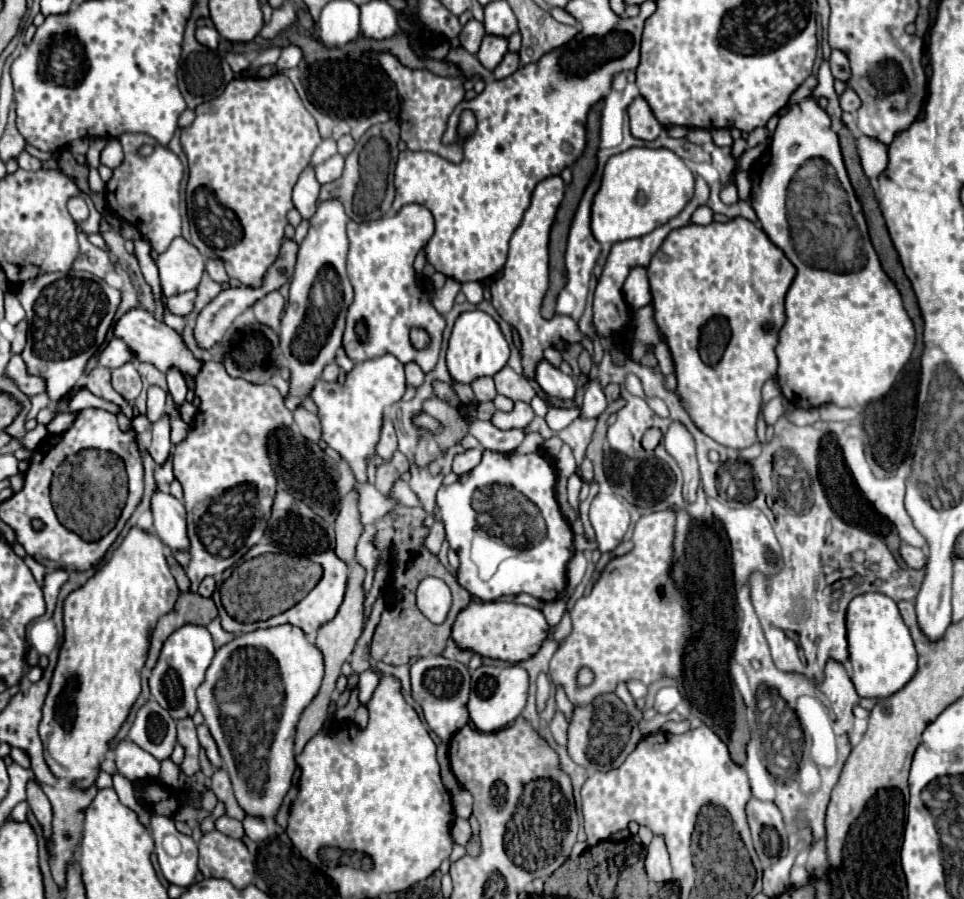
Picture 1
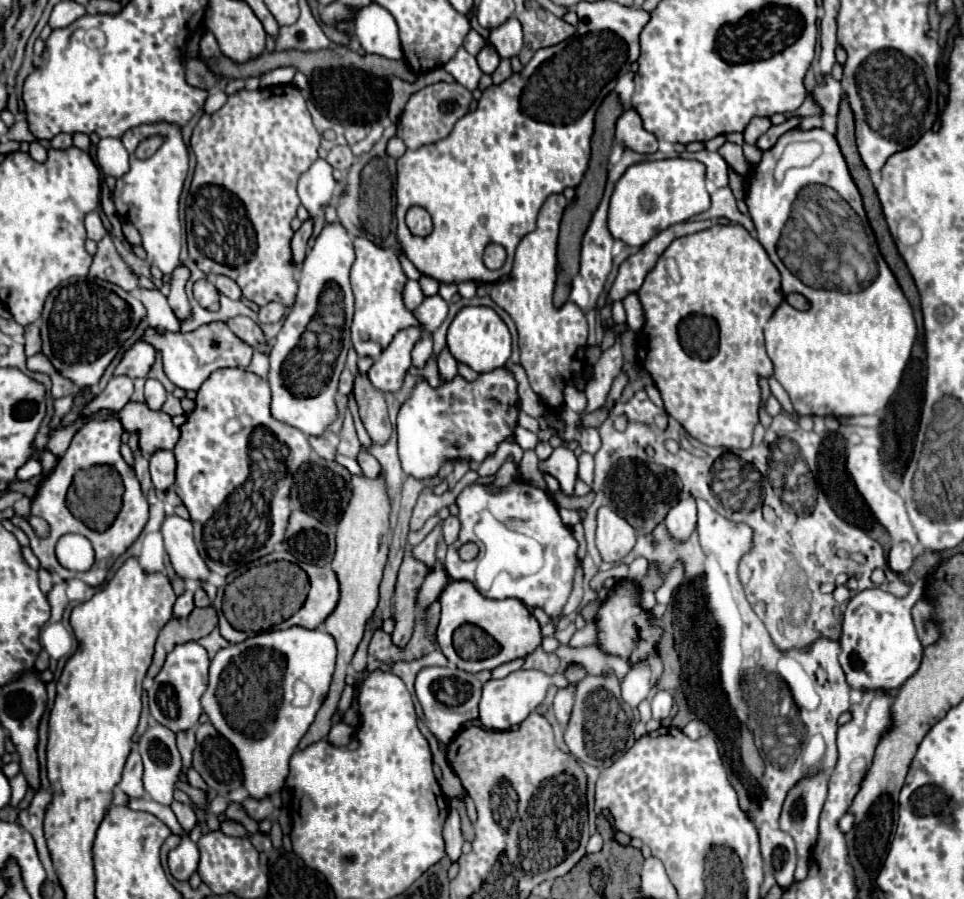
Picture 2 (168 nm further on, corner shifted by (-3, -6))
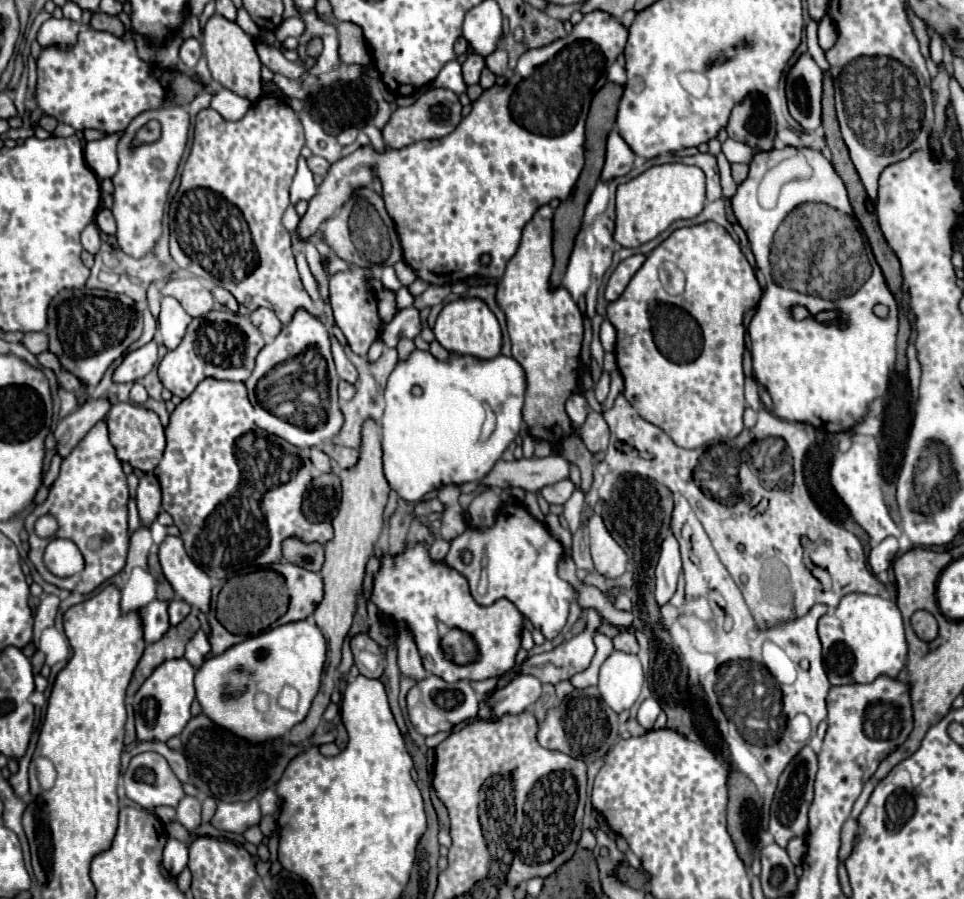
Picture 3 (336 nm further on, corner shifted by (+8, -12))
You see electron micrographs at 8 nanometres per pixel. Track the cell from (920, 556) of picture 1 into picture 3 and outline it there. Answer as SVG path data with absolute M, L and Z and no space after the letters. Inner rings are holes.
M892 536L886 538L886 540L882 540L878 546L874 546L874 548L870 550L868 562L870 562L872 572L874 572L874 574L888 572L888 568L892 566L896 554L898 554L898 540L892 538Z

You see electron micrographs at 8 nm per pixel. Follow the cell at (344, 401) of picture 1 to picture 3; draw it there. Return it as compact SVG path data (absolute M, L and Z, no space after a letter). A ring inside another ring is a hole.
M382 288L376 292L376 298L378 298L378 312L380 312L380 320L382 324L388 324L394 314L398 312L396 310L396 292L388 290L388 288Z

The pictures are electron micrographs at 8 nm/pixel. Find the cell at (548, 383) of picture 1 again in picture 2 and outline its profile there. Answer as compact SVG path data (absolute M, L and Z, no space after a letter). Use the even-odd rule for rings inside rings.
M565 386L565 406L567 408L571 408L571 410L575 410L577 414L581 414L583 410L585 410L585 406L587 406L587 398L585 398L585 394L581 392L581 390L577 390L577 388L571 388L571 386Z

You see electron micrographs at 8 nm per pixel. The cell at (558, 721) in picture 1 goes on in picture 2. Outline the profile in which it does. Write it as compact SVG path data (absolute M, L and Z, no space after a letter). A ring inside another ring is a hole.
M565 686L555 696L553 708L555 708L555 716L561 726L567 726L567 722L569 722L571 708L573 708L573 696L575 696L575 686Z

